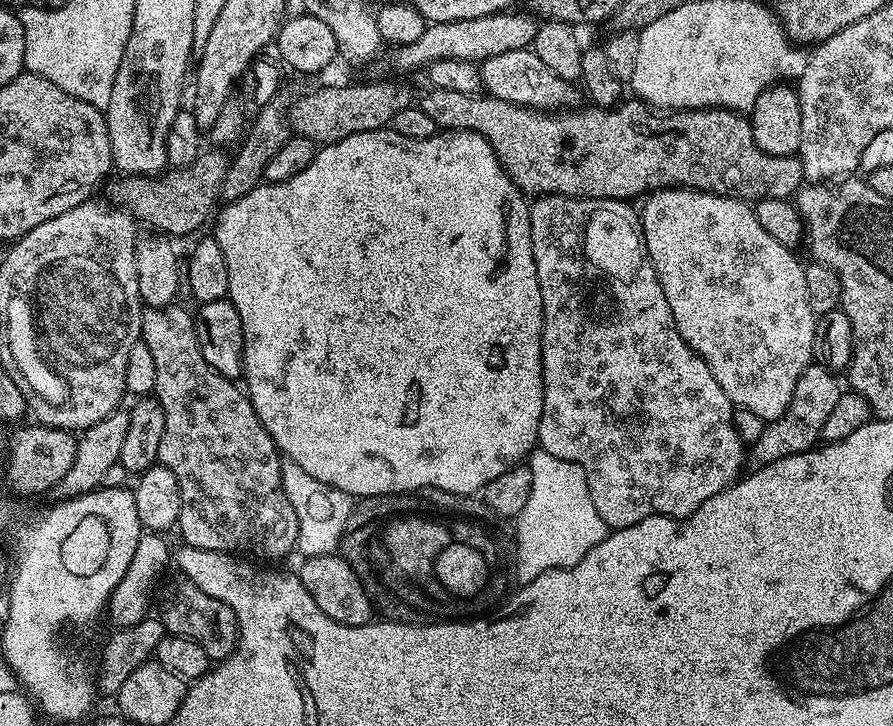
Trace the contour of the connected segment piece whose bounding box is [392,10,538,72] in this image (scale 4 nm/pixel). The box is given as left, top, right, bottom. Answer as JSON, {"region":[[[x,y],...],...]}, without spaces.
{"region":[[[524,10],[486,14],[486,18],[466,18],[466,22],[428,24],[418,37],[418,42],[399,45],[393,51],[396,53],[392,56],[392,64],[400,72],[412,72],[415,68],[425,69],[440,59],[481,62],[507,51],[528,48],[533,43],[537,27],[537,17]]]}

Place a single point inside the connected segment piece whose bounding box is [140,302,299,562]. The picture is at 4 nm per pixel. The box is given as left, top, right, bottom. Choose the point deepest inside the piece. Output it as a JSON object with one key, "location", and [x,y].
{"location":[229,473]}

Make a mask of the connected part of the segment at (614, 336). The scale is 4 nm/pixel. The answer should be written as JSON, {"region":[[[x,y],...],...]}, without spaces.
{"region":[[[537,195],[531,201],[528,210],[528,217],[530,218],[530,238],[532,239],[532,249],[534,250],[534,266],[538,270],[538,286],[542,290],[542,306],[544,307],[544,333],[540,336],[540,357],[544,363],[544,405],[542,406],[538,444],[543,451],[554,454],[554,458],[562,458],[566,462],[574,462],[578,466],[582,466],[582,470],[588,479],[590,498],[594,498],[594,510],[598,510],[599,516],[602,517],[602,522],[606,522],[609,530],[634,526],[634,522],[642,522],[642,518],[650,518],[651,516],[674,516],[683,518],[694,514],[694,510],[698,510],[698,506],[702,506],[702,502],[714,498],[714,494],[726,490],[731,484],[735,484],[737,480],[741,479],[742,471],[740,472],[740,467],[743,466],[744,460],[746,464],[746,440],[744,444],[739,430],[736,429],[736,420],[732,417],[732,412],[734,413],[732,400],[726,398],[726,390],[722,390],[722,386],[718,386],[714,374],[710,374],[710,366],[706,366],[704,359],[697,356],[696,351],[684,341],[682,334],[676,328],[674,314],[670,314],[670,302],[666,302],[666,294],[662,290],[660,279],[652,265],[652,259],[648,256],[648,247],[644,241],[644,231],[640,225],[639,211],[635,207],[632,209],[632,207],[633,205],[631,203],[622,200],[585,200],[579,196]]]}

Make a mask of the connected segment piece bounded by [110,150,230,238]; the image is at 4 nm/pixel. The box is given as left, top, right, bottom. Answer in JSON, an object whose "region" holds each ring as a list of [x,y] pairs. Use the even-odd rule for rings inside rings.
{"region":[[[212,150],[216,152],[201,151],[192,165],[188,168],[172,168],[165,171],[159,178],[156,176],[125,176],[121,175],[120,180],[113,179],[111,203],[116,206],[123,206],[127,211],[131,212],[137,221],[145,220],[152,230],[159,230],[161,233],[167,234],[169,237],[177,238],[176,236],[188,236],[191,232],[199,233],[200,227],[204,224],[204,219],[208,215],[213,215],[214,209],[217,207],[216,200],[221,199],[220,187],[228,173],[228,165],[230,163],[229,153],[224,153],[224,150]]]}

